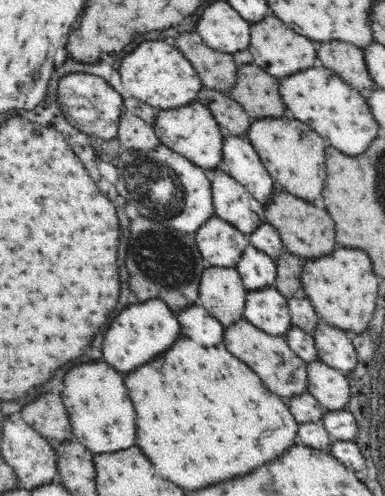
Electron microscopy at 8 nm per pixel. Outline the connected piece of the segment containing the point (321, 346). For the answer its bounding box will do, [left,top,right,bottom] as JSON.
[311,322,356,373]

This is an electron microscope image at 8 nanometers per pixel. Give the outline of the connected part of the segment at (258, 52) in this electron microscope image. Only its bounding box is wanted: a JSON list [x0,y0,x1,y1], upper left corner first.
[246,18,320,79]

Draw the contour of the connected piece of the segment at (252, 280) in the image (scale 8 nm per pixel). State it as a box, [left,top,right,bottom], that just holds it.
[235,245,276,291]

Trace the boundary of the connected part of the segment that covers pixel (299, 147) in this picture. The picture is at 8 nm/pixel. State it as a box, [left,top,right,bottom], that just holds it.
[244,115,327,201]

